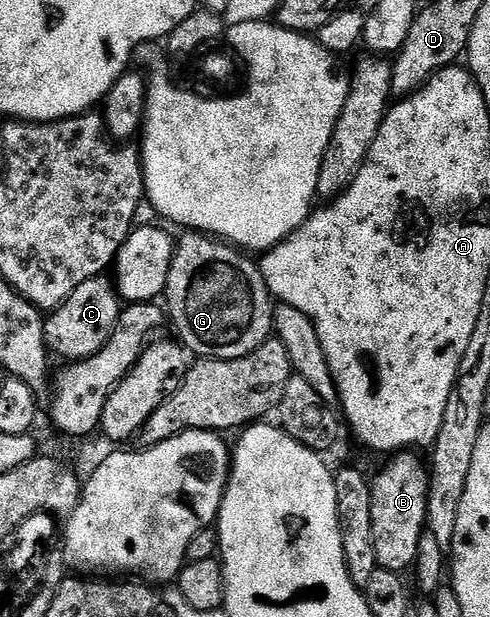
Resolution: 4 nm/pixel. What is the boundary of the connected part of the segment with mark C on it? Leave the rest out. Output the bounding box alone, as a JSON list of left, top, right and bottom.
[45,276,123,363]

